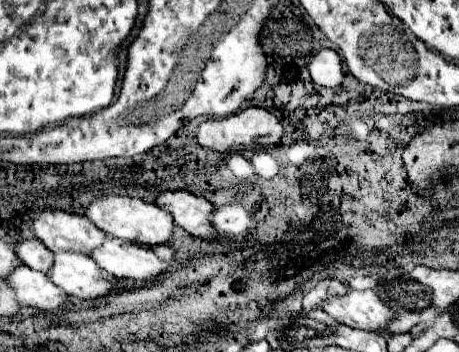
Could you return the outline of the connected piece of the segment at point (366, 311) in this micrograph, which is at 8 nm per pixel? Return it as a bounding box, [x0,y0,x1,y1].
[321,290,393,332]

